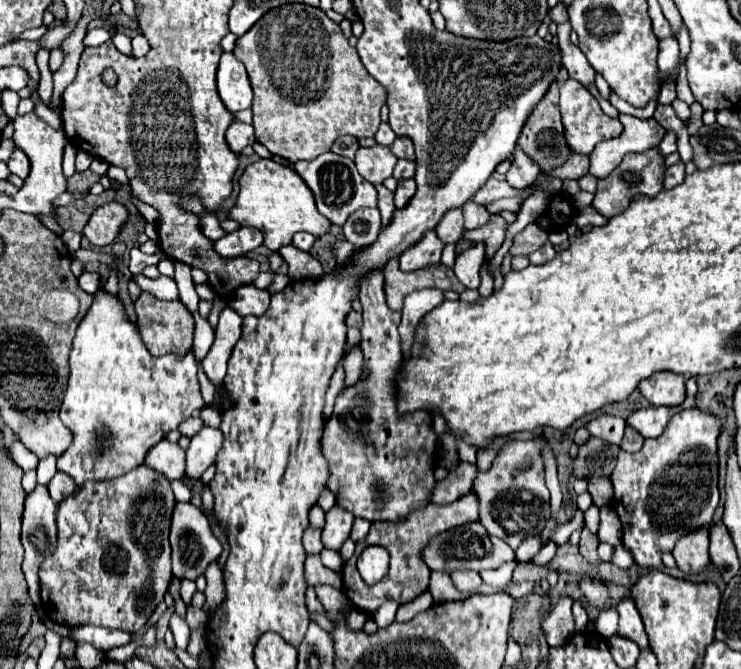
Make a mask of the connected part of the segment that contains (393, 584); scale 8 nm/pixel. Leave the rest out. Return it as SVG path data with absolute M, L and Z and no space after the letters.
M473 492L465 494L463 498L451 502L451 504L445 504L445 506L437 506L437 504L431 504L423 510L417 510L417 512L411 512L407 516L407 520L403 522L373 522L371 524L371 530L367 534L367 538L363 540L363 546L367 544L381 544L385 546L389 552L391 552L391 562L393 562L393 568L387 572L387 576L373 584L373 586L367 586L363 582L363 578L359 576L359 572L355 570L355 560L357 560L357 554L345 562L341 574L343 574L343 592L345 596L349 598L349 602L353 602L359 610L365 610L365 612L375 612L385 600L397 600L401 604L405 602L411 602L413 598L417 598L421 592L425 592L427 584L429 584L429 568L425 566L421 554L427 546L427 542L435 536L435 534L441 534L449 528L455 528L455 526L461 526L461 524L469 524L469 522L475 522L477 520L477 496Z

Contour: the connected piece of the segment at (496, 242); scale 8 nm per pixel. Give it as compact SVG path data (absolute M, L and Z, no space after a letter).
M493 216L483 228L475 228L475 230L465 230L463 236L475 242L487 242L487 252L485 252L485 260L489 260L495 250L503 244L505 240L505 230L507 230L507 222L499 216Z

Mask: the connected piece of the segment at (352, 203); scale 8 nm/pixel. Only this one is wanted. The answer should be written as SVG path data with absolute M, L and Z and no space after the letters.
M327 152L327 154L317 156L311 162L305 162L305 160L295 162L293 168L305 180L305 184L313 190L319 212L335 226L343 226L345 220L349 218L349 214L361 206L377 206L375 186L369 184L365 178L361 178L361 174L355 168L355 162L345 156Z

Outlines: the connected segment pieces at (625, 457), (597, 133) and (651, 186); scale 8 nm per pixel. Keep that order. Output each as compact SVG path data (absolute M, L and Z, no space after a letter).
M697 408L677 412L667 424L665 432L659 438L647 438L643 448L635 454L625 450L619 452L617 468L611 474L611 482L615 488L615 510L619 520L623 522L623 546L631 552L635 566L659 570L663 568L661 556L671 552L673 546L685 534L709 526L713 520L713 512L719 504L717 490L717 436L721 422L715 416L703 414Z
M567 78L567 80L561 84L559 108L561 108L565 138L567 138L567 144L571 146L573 152L591 154L597 142L617 138L617 136L623 132L621 122L615 120L615 118L609 118L609 116L601 110L597 98L595 98L587 88L583 88L583 84L579 84L579 82L573 80L573 78Z
M657 148L647 150L643 154L627 154L623 158L623 162L617 166L617 170L613 170L613 174L609 174L607 178L601 178L597 182L597 192L595 192L595 200L593 200L593 208L605 216L605 218L613 218L617 214L621 214L631 200L637 194L645 194L645 196L657 196L663 190L663 174L665 174L665 166L663 166L663 156L659 154Z

